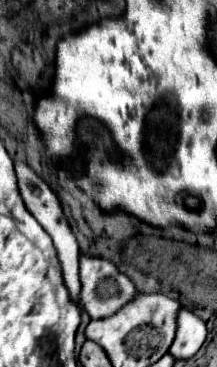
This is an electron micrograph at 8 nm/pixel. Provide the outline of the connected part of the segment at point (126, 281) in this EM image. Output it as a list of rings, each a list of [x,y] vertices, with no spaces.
[[[80,254],[80,282],[80,302],[90,318],[112,316],[136,296],[130,278],[118,272],[118,268],[104,258]]]

